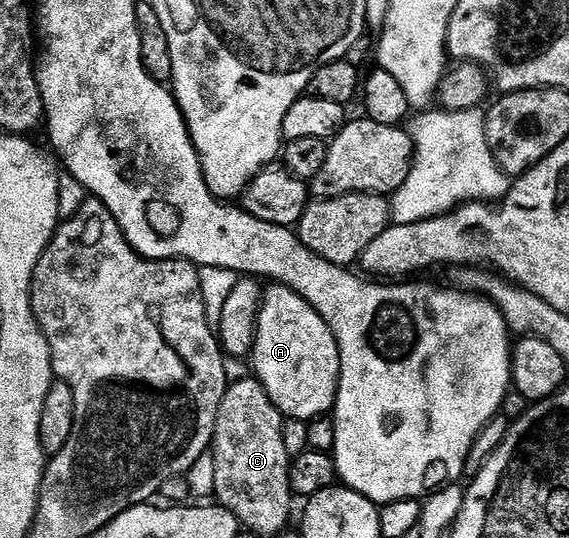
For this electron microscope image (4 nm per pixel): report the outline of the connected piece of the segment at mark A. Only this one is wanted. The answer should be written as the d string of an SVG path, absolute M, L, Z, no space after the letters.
M272 285L263 295L263 304L259 307L259 323L255 329L255 346L249 358L253 364L254 377L265 388L273 404L288 419L308 420L319 418L322 414L330 415L335 409L335 397L339 391L339 373L341 356L339 345L325 320L297 292L288 286Z

